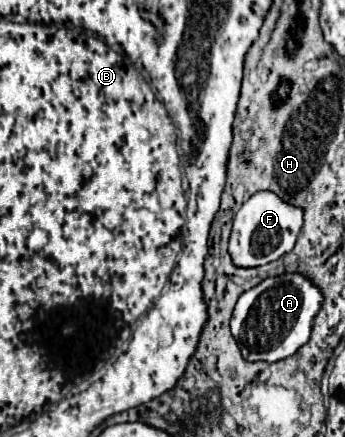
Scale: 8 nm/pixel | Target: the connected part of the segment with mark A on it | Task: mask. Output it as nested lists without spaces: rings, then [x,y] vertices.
[[[285,272],[281,276],[265,278],[255,288],[243,292],[231,318],[231,334],[237,340],[243,358],[249,362],[277,362],[293,356],[309,342],[323,300],[319,286],[301,272]]]

